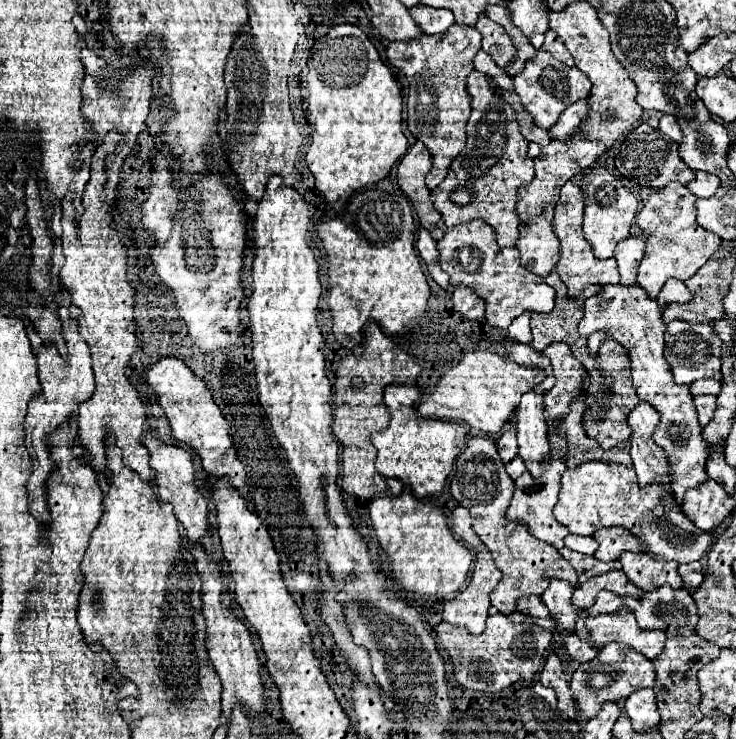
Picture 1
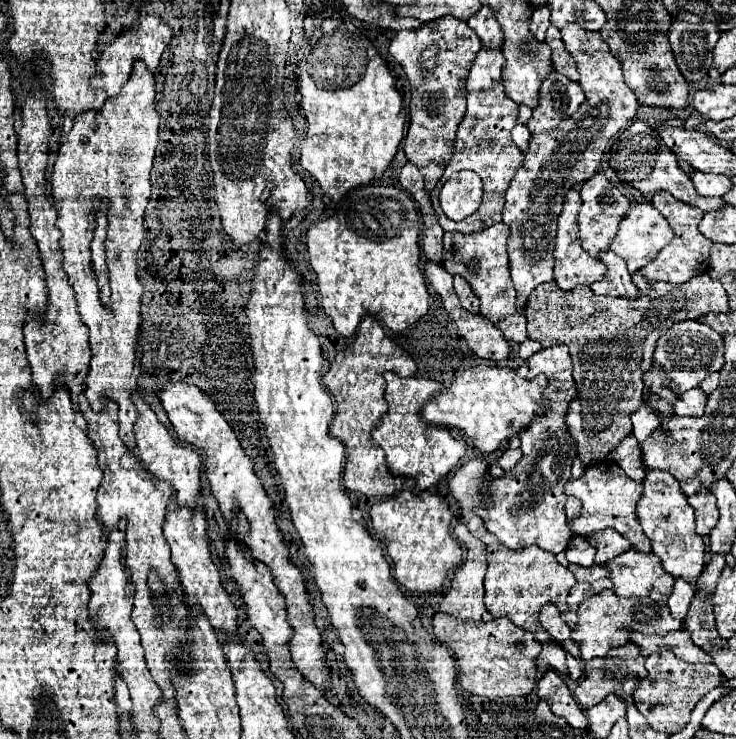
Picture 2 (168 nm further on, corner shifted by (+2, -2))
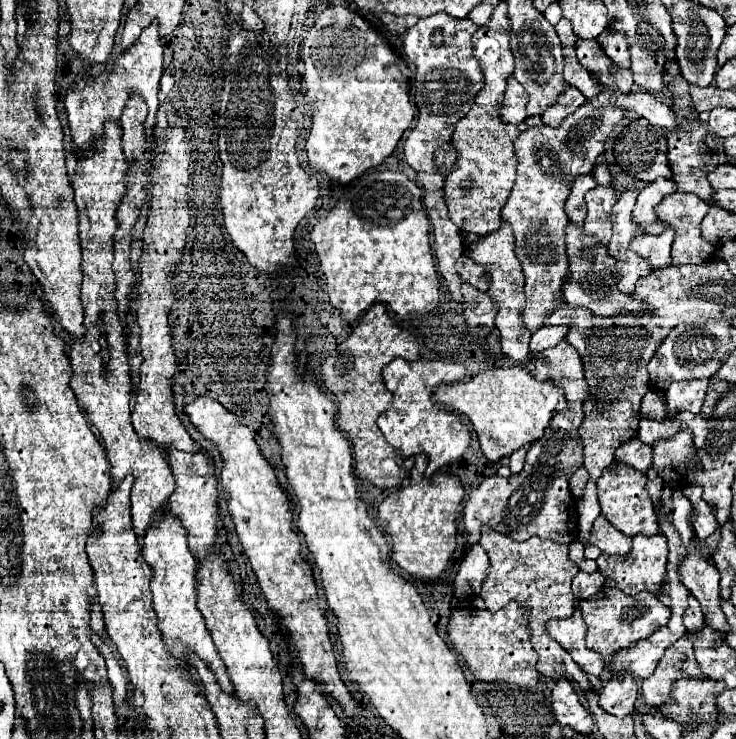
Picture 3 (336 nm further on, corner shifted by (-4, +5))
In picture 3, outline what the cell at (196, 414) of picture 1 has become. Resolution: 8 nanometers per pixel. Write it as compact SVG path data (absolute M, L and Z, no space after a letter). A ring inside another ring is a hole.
M197 396L191 404L185 406L185 414L193 422L193 426L217 446L221 454L221 486L225 490L225 500L235 522L237 536L253 566L253 572L257 574L259 586L267 598L269 608L279 618L279 624L287 628L291 642L299 652L305 676L325 684L325 694L331 694L343 706L345 714L359 722L361 708L353 702L349 690L339 678L333 656L333 644L329 640L327 620L323 612L317 608L317 588L313 570L307 562L303 562L299 554L299 536L293 532L293 512L289 508L289 498L279 488L273 468L263 458L259 446L253 440L251 430L243 426L235 414L227 412L215 398Z

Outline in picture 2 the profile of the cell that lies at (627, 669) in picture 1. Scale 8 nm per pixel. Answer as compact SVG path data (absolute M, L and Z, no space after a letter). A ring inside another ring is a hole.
M627 643L623 647L617 647L613 651L609 651L605 657L601 659L591 659L585 663L583 669L583 679L579 681L577 689L575 689L575 697L577 701L589 709L593 705L597 705L599 701L603 701L609 693L621 695L621 697L631 697L633 691L637 689L637 685L647 677L647 669L645 669L645 657L641 655L641 651L637 649L637 645Z

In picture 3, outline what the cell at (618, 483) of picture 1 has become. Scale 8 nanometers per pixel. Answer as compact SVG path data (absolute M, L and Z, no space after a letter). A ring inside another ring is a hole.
M613 462L603 470L603 474L597 478L597 492L599 492L599 504L601 504L601 514L623 534L635 536L635 534L657 534L659 524L657 524L657 514L653 508L653 500L649 498L645 490L647 476L633 466L625 462Z

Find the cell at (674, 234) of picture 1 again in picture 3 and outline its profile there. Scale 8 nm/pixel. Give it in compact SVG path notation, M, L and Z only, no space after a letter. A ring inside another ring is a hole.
M685 192L669 194L655 208L659 218L663 218L667 224L671 224L675 228L675 242L673 242L673 248L671 248L673 264L703 264L703 262L711 262L715 258L717 248L701 236L701 228L699 228L707 210L709 210L707 202L703 202L695 194L685 194Z

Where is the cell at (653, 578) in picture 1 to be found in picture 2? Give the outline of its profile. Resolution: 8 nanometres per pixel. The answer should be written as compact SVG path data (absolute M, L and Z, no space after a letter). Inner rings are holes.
M629 549L605 563L611 571L613 591L619 597L651 597L653 601L665 603L673 591L675 577L671 577L657 555L645 555Z

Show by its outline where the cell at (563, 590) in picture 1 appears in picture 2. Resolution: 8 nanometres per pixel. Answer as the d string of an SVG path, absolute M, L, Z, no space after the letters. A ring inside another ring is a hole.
M545 605L541 607L541 613L539 613L539 623L541 627L557 641L563 645L563 649L569 653L569 645L573 643L571 641L571 629L567 627L567 623L561 619L561 613L555 605Z

